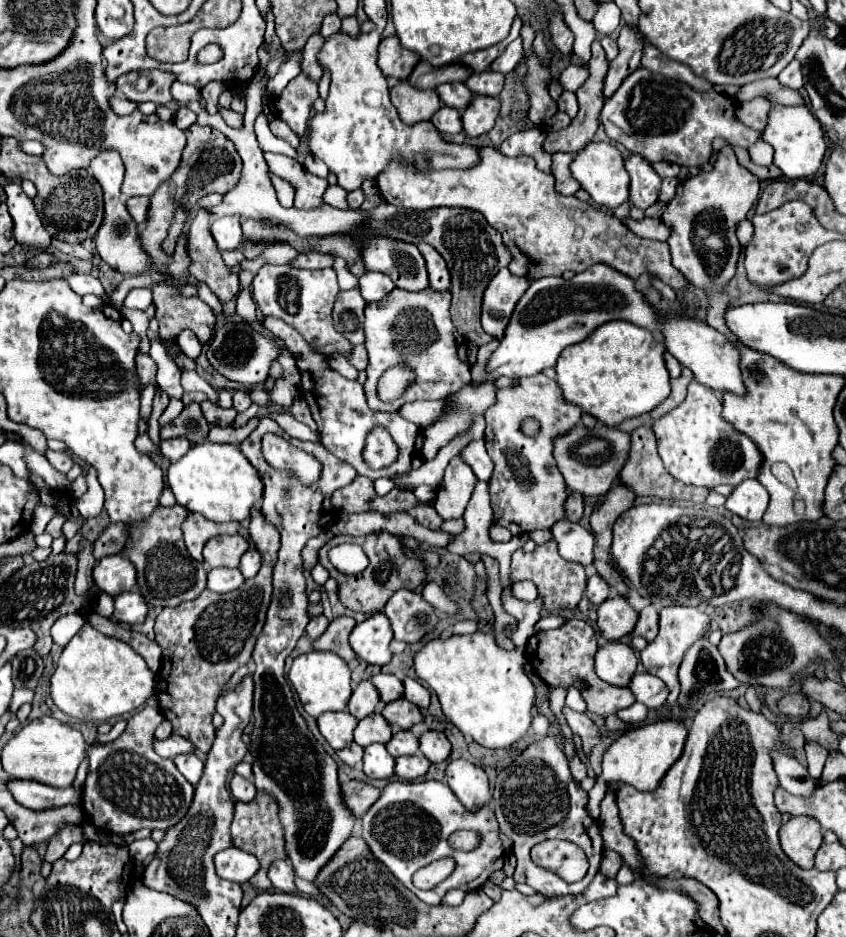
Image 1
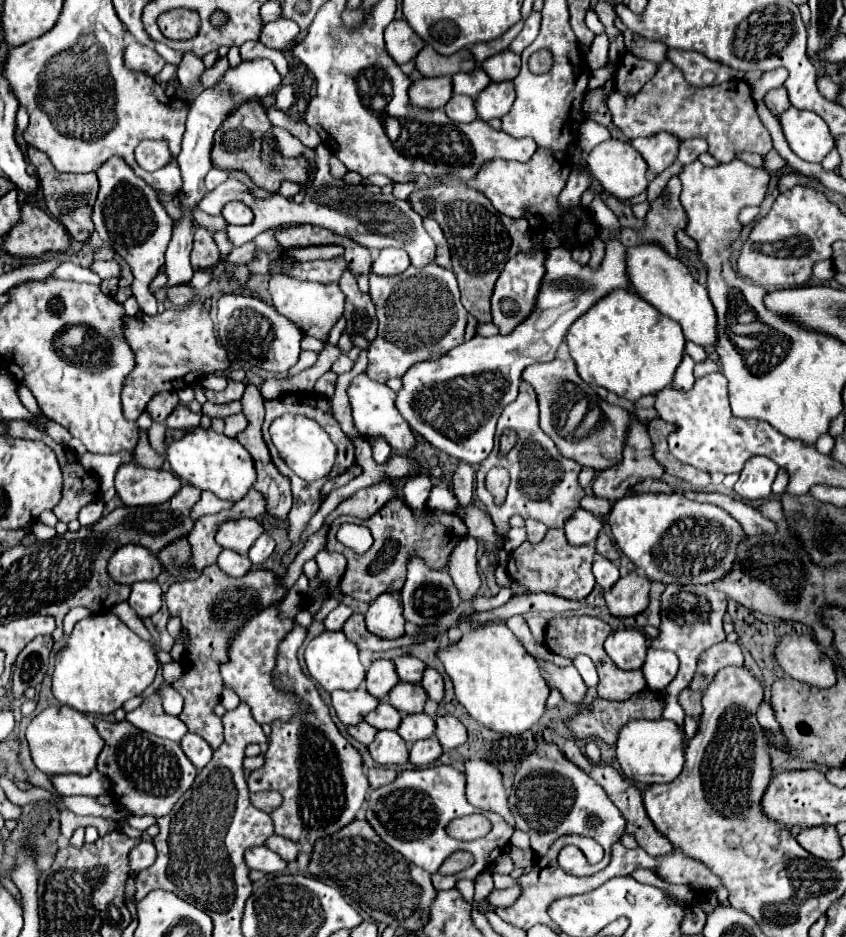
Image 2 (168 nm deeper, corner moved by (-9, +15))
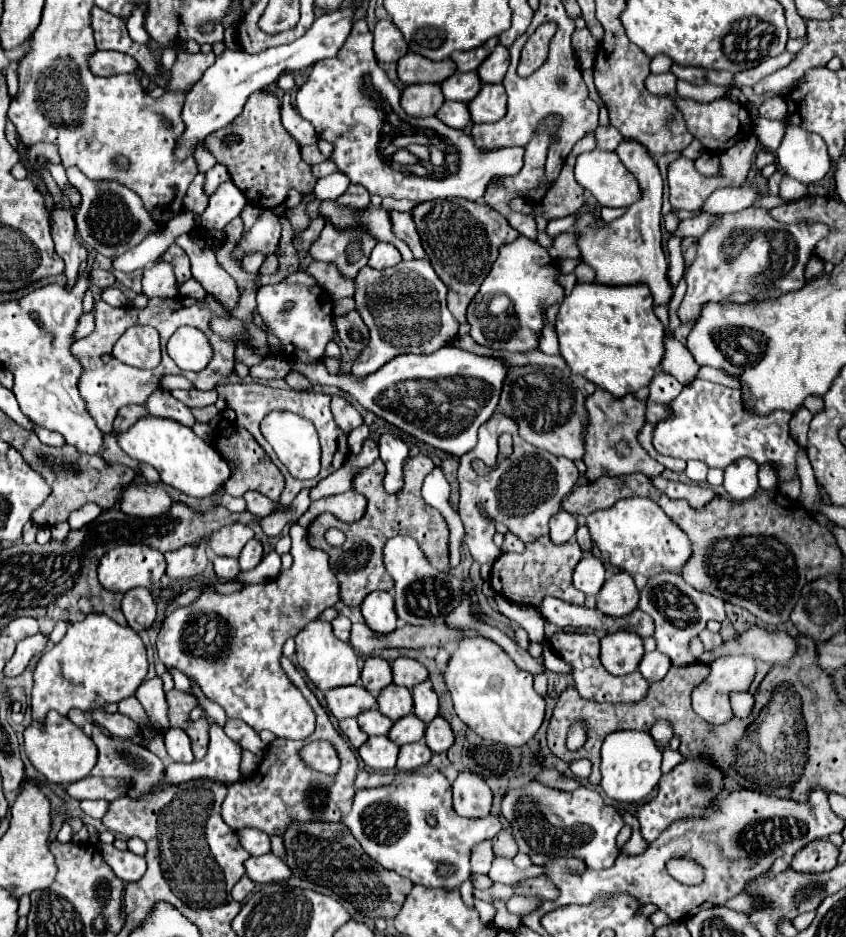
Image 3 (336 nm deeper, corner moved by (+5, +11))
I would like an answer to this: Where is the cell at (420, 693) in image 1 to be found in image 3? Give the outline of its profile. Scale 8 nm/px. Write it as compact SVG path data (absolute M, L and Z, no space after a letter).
M426 680L426 682L418 684L412 690L412 696L414 696L414 714L420 720L430 722L438 714L438 696L436 696L436 692L432 688L432 682Z

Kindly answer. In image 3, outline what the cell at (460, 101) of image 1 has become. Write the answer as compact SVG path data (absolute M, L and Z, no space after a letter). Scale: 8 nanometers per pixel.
M456 72L454 76L450 76L450 80L444 80L440 84L446 100L460 100L460 102L470 102L480 92L480 86L482 82L476 72L466 72L466 74Z

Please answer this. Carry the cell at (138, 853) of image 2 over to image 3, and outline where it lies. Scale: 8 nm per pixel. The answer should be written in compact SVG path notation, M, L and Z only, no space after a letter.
M98 844L106 864L114 870L114 874L124 882L134 882L144 876L147 863L144 856L138 856L130 850L118 850L112 844Z

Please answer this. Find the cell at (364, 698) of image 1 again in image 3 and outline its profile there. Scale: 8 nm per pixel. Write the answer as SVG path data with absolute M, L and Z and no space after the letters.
M370 656L364 662L362 674L360 674L362 686L370 692L370 694L378 694L382 688L386 688L388 684L392 684L392 670L390 670L390 662L378 658L378 656Z

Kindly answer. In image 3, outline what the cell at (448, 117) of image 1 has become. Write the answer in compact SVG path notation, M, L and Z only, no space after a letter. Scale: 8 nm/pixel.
M444 102L442 108L436 112L436 118L448 124L450 128L466 128L470 124L470 112L466 102Z

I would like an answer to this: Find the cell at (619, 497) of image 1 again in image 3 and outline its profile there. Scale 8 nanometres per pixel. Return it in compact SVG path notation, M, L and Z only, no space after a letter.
M596 388L592 396L586 398L586 410L590 416L588 422L588 434L586 434L586 478L588 482L594 482L602 476L622 476L622 474L634 474L642 472L646 476L660 476L664 466L648 456L648 452L638 444L636 432L644 424L644 410L646 406L638 402L632 394L630 396L610 396L610 392Z

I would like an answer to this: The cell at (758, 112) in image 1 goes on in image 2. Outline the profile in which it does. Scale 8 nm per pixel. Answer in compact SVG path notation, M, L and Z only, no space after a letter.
M776 88L776 90L770 90L766 94L766 106L772 110L774 116L780 116L786 108L790 108L790 98L788 98L788 92L786 88Z

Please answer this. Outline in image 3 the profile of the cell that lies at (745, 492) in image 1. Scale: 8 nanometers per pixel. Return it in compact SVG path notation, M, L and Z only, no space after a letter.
M740 458L724 470L724 490L732 500L748 500L758 488L758 464L754 460Z

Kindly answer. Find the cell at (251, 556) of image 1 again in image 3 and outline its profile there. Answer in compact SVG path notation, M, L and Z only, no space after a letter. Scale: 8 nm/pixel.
M252 538L252 540L242 548L242 554L240 554L240 558L238 558L240 570L242 570L242 572L244 572L244 570L252 570L252 568L256 568L256 566L260 564L260 560L262 560L262 544L260 544L256 538Z

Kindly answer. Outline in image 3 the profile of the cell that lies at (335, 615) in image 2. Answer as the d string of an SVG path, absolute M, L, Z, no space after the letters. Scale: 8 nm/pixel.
M336 616L330 624L332 624L332 632L334 632L340 640L348 640L348 634L350 634L350 626L352 626L352 622L350 622L346 616Z

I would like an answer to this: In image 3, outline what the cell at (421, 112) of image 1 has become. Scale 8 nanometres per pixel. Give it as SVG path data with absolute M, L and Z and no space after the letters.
M412 84L406 86L400 98L400 104L406 114L424 118L424 116L434 116L438 108L442 106L444 96L440 92L440 86L436 84Z

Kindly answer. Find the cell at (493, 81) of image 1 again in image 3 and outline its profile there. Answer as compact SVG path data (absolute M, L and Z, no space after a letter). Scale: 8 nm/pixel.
M498 44L494 48L494 52L482 62L482 66L478 66L476 74L480 76L480 80L484 84L498 84L498 82L502 82L506 70L508 70L508 64L510 64L510 52L508 52L508 48Z

